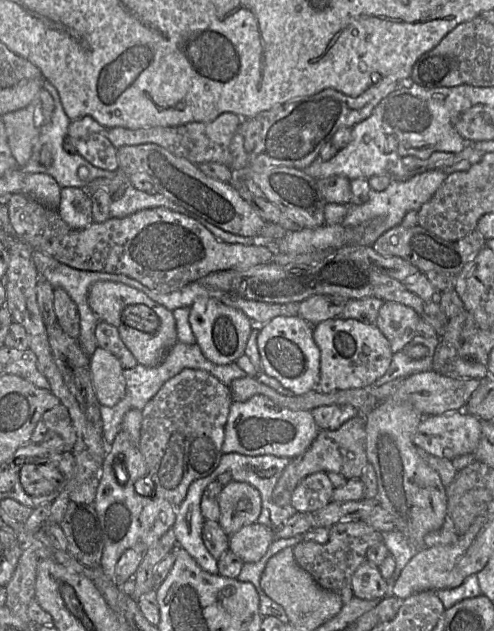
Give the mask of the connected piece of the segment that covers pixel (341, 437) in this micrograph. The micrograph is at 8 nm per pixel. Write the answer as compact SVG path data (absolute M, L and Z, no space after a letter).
M356 415L336 430L320 430L310 447L286 466L273 490L272 499L280 507L290 506L294 489L305 477L316 472L335 472L347 480L359 479L367 464L365 419Z

